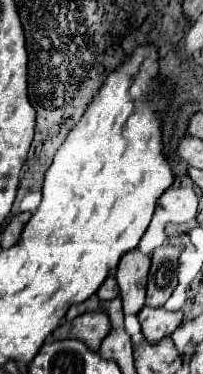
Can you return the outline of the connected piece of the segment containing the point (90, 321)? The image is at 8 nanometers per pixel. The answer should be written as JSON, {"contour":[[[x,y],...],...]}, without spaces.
{"contour":[[[90,311],[84,315],[78,315],[74,321],[66,321],[60,325],[54,333],[56,339],[78,339],[88,345],[88,349],[98,351],[100,341],[104,339],[104,333],[108,333],[108,315]]]}

